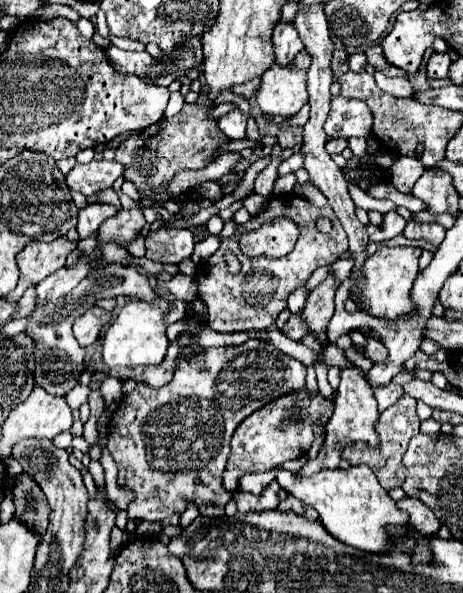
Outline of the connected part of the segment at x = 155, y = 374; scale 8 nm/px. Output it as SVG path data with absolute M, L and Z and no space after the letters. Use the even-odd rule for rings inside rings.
M169 345L169 351L167 351L163 363L159 363L155 367L115 367L115 369L109 371L109 375L117 377L121 381L135 379L137 383L149 383L151 387L161 387L161 385L165 385L165 383L171 381L177 357L181 353L191 353L191 351L199 351L199 347L181 349L177 345Z

